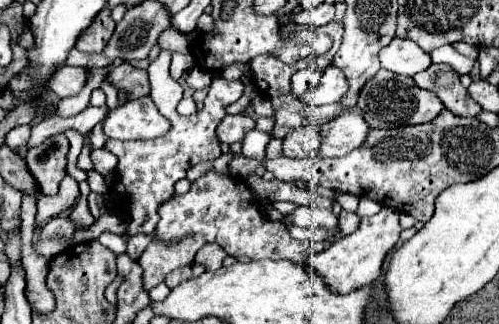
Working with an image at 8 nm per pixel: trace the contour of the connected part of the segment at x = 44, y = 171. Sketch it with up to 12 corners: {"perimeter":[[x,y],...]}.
{"perimeter":[[63,134],[29,148],[25,162],[39,194],[55,196],[65,178]]}

